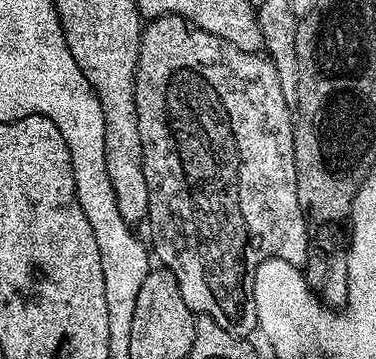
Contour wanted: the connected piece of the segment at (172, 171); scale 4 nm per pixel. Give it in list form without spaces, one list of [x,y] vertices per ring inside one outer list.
[[[157,16],[154,17],[144,27],[143,35],[139,37],[139,65],[135,71],[135,101],[137,102],[137,130],[141,134],[141,146],[143,147],[143,173],[145,174],[145,186],[149,186],[149,210],[147,211],[146,223],[152,224],[155,229],[151,232],[151,240],[149,239],[150,247],[159,255],[158,263],[162,267],[168,268],[177,278],[177,286],[181,286],[181,298],[185,298],[185,306],[189,306],[189,310],[199,316],[208,316],[213,318],[213,322],[217,322],[217,326],[221,326],[221,330],[229,330],[229,334],[240,338],[250,337],[250,332],[253,333],[258,329],[257,322],[257,302],[255,301],[255,271],[257,266],[261,266],[261,262],[272,260],[273,258],[281,258],[285,262],[296,266],[306,265],[309,259],[309,253],[312,251],[311,240],[307,237],[307,229],[309,223],[303,215],[301,203],[297,198],[297,166],[295,165],[295,130],[294,127],[287,126],[283,132],[283,152],[278,152],[275,149],[275,140],[271,137],[271,128],[267,125],[267,107],[270,104],[277,106],[285,105],[285,94],[281,90],[281,78],[277,74],[277,70],[273,66],[273,62],[266,55],[257,52],[246,52],[237,46],[233,46],[233,42],[225,42],[225,38],[221,38],[217,34],[209,34],[202,32],[201,29],[189,26],[187,21],[181,19],[180,16]]]

